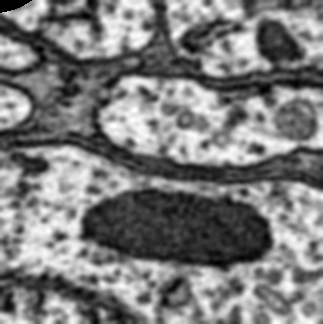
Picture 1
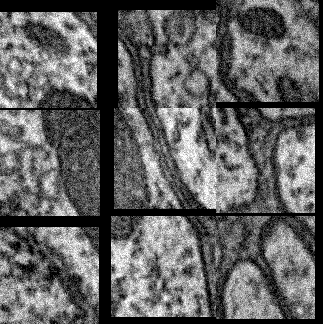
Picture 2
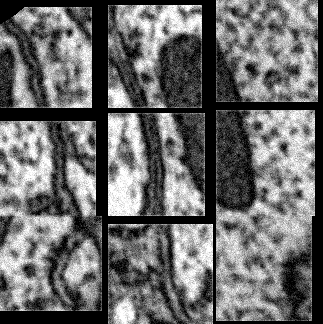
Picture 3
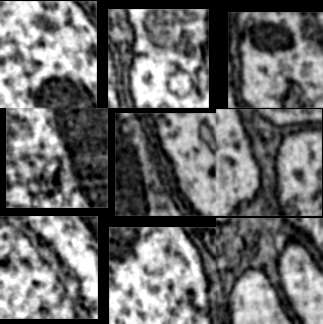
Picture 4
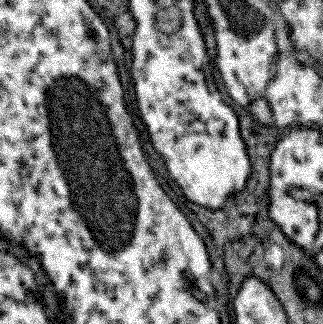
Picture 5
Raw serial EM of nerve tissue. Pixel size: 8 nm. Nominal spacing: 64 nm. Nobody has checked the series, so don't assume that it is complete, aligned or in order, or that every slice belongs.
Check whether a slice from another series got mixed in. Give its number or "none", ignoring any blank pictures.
none

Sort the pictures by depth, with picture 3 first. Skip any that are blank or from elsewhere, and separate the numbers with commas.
3, 5, 1, 4, 2

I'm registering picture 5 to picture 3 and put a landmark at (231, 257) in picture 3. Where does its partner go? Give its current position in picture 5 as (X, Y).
(153, 290)

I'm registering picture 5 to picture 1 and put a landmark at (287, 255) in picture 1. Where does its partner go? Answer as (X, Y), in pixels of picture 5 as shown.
(40, 62)

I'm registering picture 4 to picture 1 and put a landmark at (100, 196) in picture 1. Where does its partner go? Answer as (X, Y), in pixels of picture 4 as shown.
(144, 240)

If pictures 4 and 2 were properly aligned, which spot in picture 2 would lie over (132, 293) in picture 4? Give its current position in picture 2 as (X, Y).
(135, 275)

